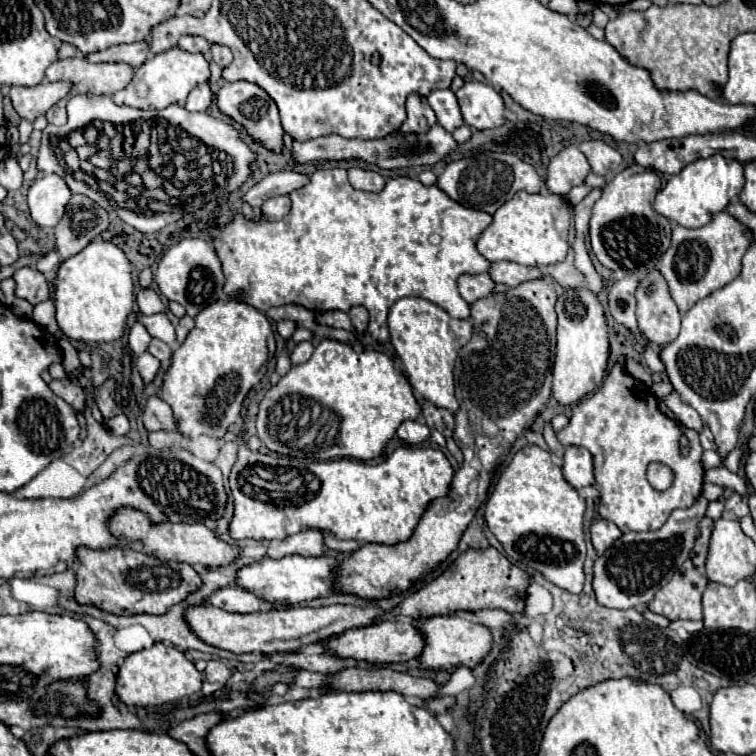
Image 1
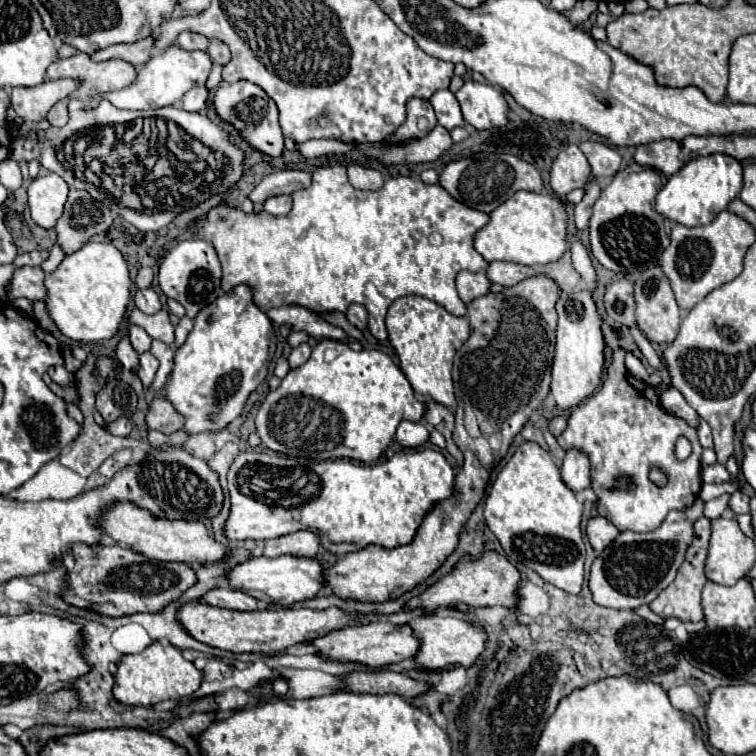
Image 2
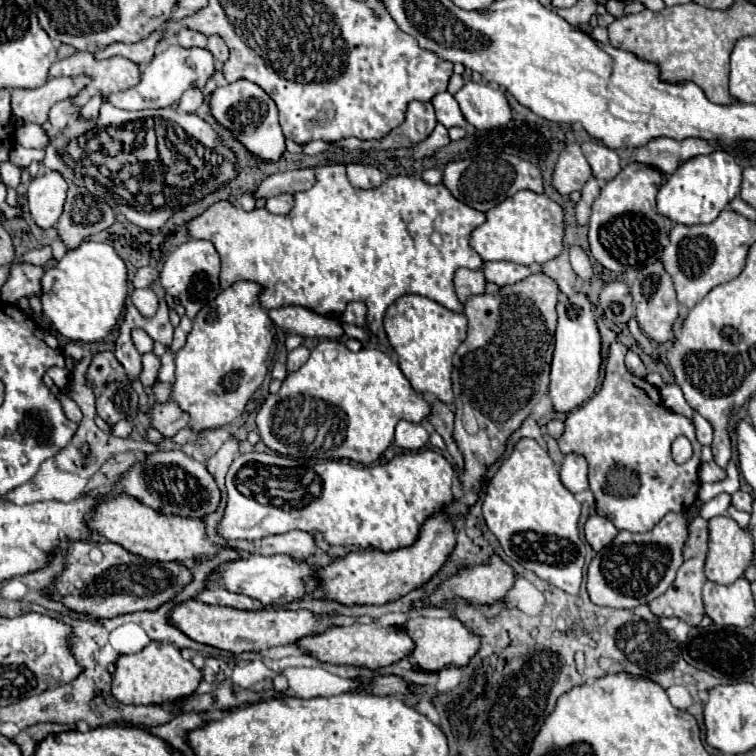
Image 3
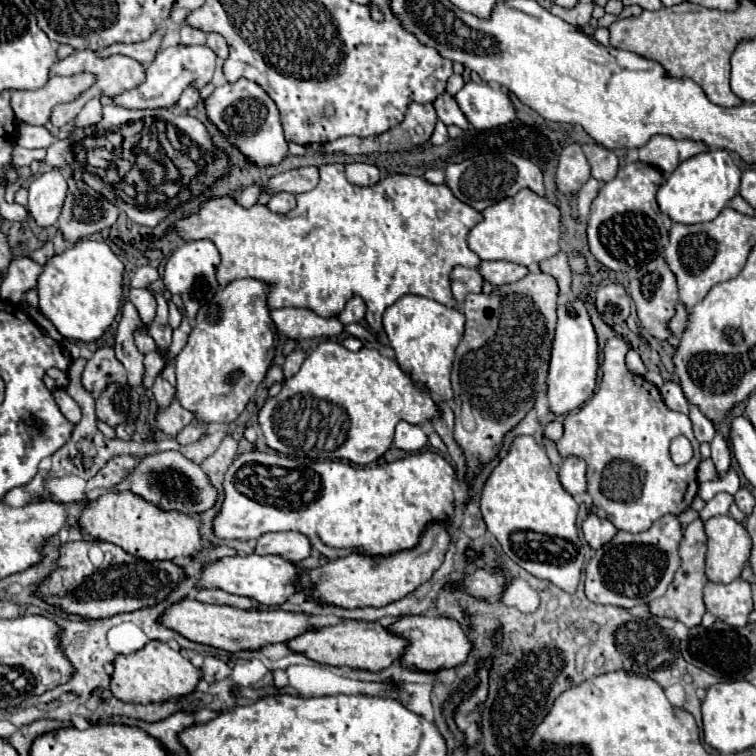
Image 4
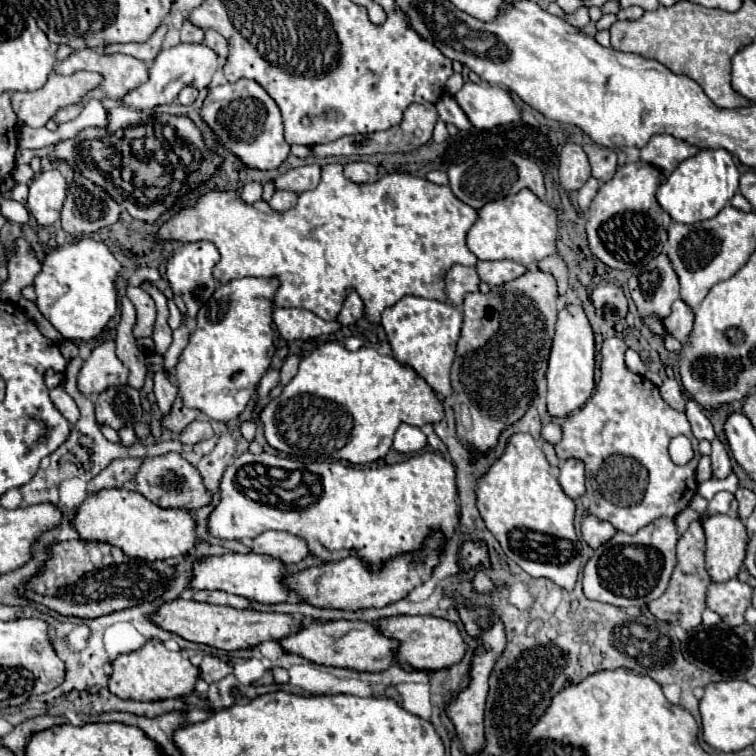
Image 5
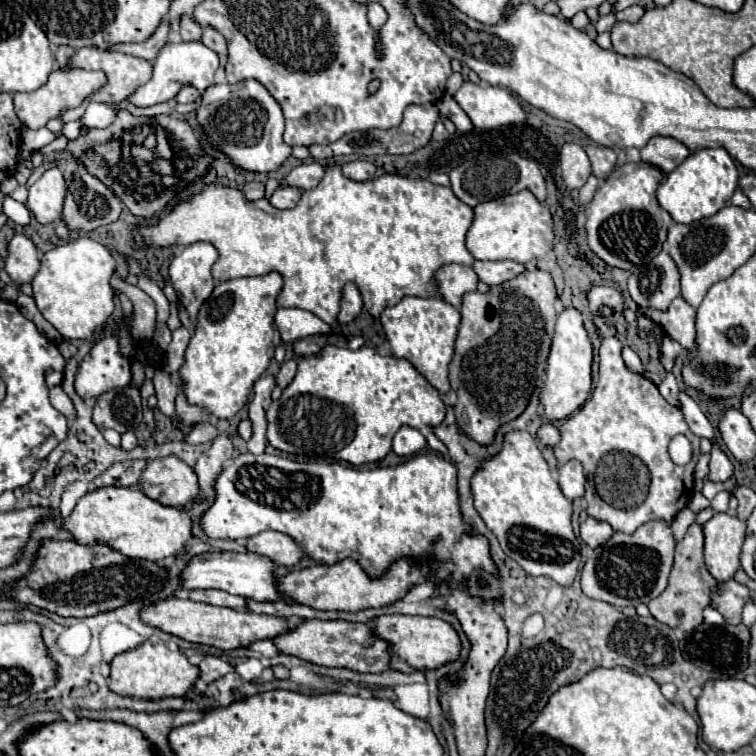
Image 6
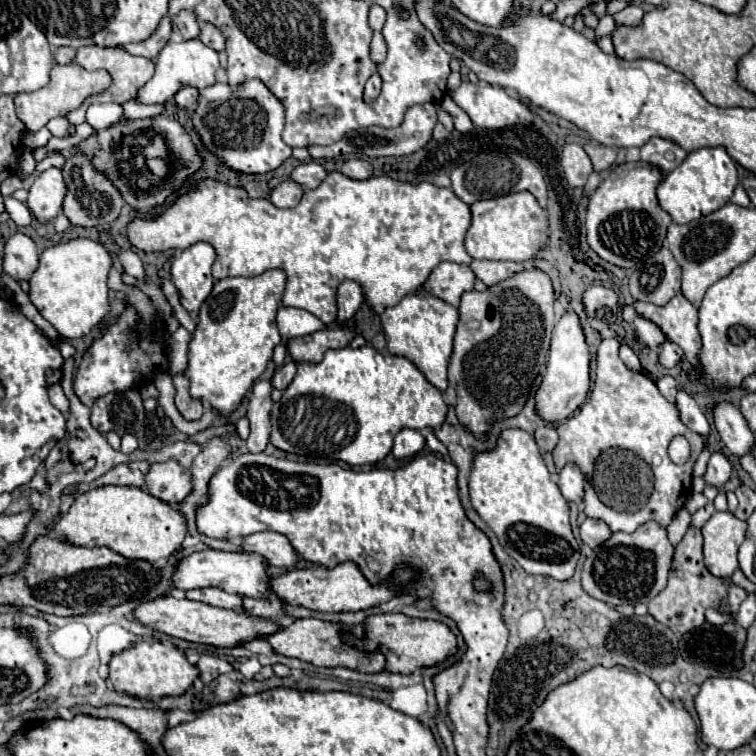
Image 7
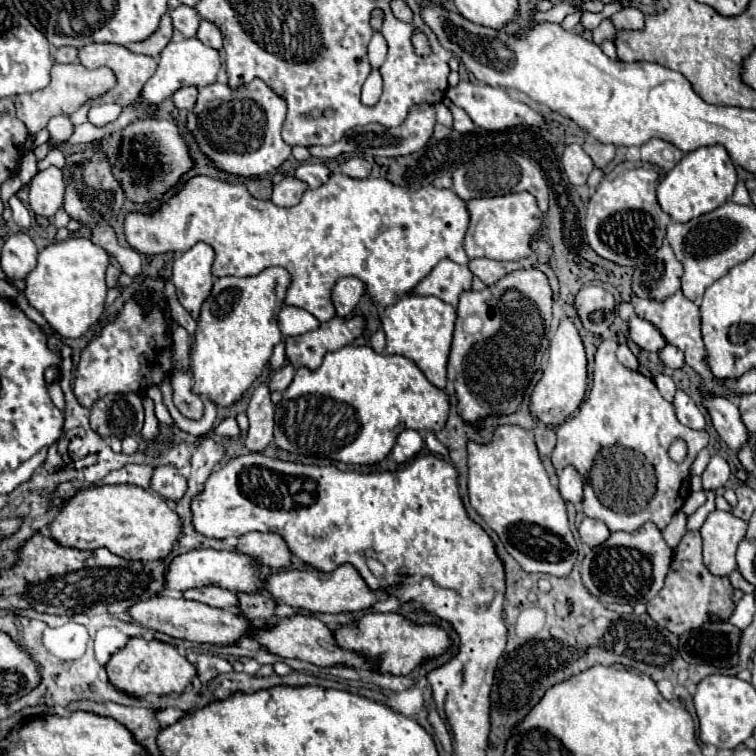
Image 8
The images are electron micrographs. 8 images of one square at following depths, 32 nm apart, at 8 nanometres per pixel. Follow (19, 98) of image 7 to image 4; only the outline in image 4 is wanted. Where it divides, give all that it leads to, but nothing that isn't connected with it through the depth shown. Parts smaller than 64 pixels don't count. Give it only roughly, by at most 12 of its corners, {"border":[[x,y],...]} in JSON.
{"border":[[50,76],[40,90],[12,92],[20,122],[44,126],[54,106],[76,100],[96,76]]}

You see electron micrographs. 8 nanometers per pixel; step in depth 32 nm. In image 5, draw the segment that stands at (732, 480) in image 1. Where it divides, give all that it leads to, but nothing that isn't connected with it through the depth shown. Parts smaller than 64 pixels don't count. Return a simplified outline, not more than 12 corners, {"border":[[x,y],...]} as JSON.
{"border":[[702,456],[696,468],[696,480],[704,482],[712,474],[710,456]]}

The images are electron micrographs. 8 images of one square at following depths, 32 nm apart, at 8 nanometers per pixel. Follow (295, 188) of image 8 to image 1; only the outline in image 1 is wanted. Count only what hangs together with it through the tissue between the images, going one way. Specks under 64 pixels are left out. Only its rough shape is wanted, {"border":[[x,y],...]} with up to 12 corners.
{"border":[[276,196],[262,204],[262,214],[270,220],[290,212],[290,198]]}

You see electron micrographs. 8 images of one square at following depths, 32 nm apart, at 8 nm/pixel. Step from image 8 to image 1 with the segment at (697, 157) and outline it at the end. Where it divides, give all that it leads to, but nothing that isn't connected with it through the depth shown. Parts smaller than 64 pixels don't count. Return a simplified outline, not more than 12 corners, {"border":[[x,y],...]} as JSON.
{"border":[[694,160],[658,192],[668,220],[700,228],[744,186],[742,164]]}

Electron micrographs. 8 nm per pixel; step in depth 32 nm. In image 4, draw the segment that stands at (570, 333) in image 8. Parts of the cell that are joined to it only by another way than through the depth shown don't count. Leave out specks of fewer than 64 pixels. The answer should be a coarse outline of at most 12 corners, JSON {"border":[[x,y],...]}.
{"border":[[582,300],[558,308],[548,368],[550,412],[596,388],[598,342]]}

